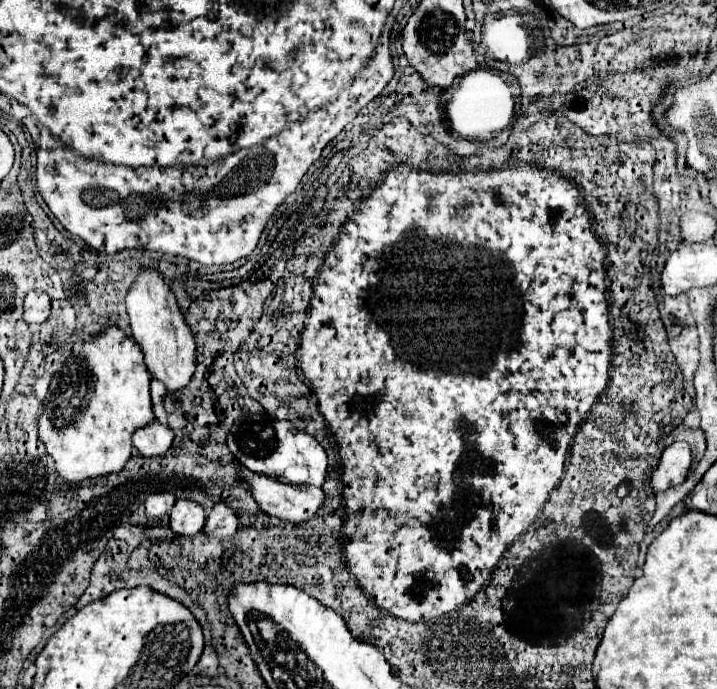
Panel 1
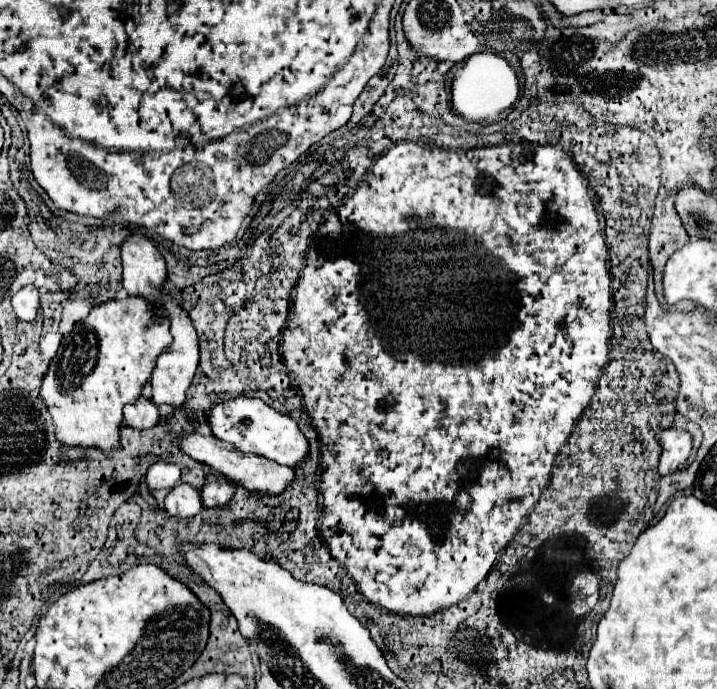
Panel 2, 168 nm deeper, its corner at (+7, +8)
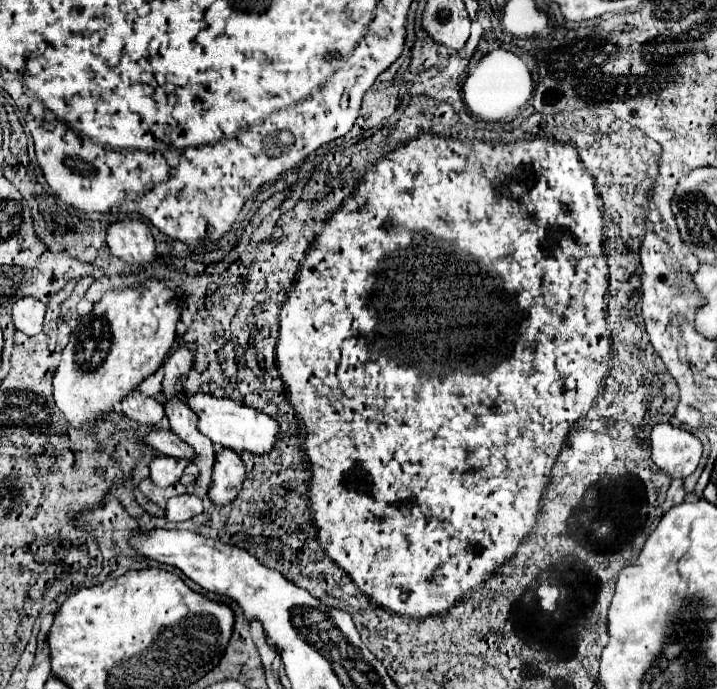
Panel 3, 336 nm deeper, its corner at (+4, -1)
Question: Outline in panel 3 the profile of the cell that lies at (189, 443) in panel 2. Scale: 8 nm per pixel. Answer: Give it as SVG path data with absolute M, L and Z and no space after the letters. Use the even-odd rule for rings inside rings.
M151 431L145 437L145 441L151 447L155 447L161 455L177 457L177 459L187 459L187 461L195 459L195 449L191 449L191 445L187 445L185 441L175 437L175 433L171 433L171 431Z

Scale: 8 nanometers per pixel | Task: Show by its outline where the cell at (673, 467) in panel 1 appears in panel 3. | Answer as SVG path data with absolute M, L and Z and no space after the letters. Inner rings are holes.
M659 423L651 431L651 459L669 477L689 477L701 459L701 441L681 427Z

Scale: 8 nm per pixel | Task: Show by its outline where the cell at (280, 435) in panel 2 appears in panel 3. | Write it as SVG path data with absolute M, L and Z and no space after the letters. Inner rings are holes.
M187 395L187 403L199 417L199 431L207 435L213 445L227 447L237 453L247 451L251 455L269 455L277 445L277 435L281 427L273 417L269 417L261 409L253 409L243 403L235 403L233 399L221 399L213 395Z

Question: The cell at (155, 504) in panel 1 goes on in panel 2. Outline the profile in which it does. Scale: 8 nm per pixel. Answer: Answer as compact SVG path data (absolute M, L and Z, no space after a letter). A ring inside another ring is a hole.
M156 462L146 472L148 488L174 488L180 480L180 466L170 462Z

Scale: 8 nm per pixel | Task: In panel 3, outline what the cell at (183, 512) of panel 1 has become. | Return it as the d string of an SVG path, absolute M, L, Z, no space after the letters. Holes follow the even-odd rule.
M179 495L179 497L171 497L167 501L167 511L165 517L169 521L187 521L195 515L203 513L203 501L195 495Z

